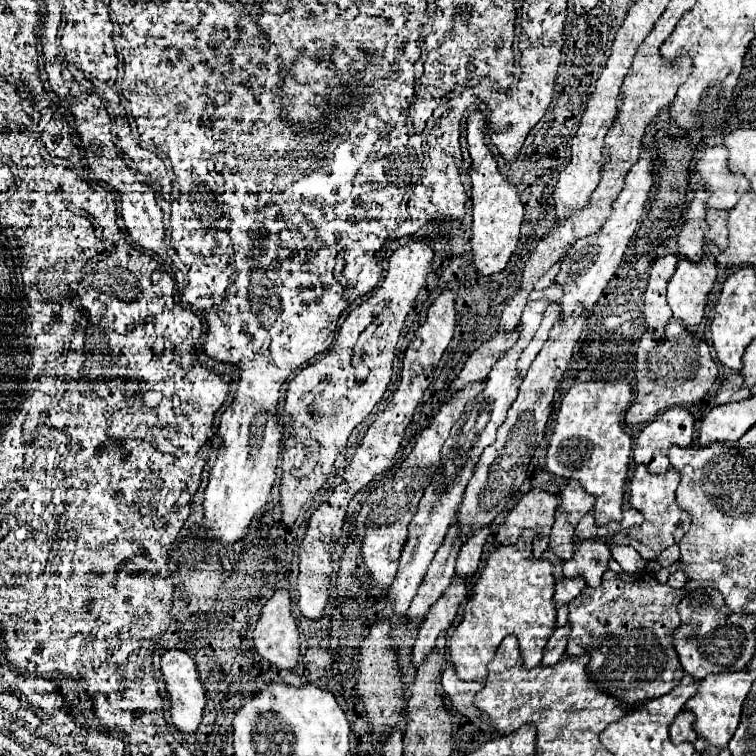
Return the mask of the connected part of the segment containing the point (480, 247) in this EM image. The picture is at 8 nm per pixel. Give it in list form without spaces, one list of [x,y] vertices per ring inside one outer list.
[[[472,112],[468,118],[468,150],[472,158],[470,178],[472,178],[472,266],[482,276],[502,272],[516,250],[520,236],[520,194],[514,184],[508,182],[504,174],[498,172],[496,160],[484,142],[484,114]]]

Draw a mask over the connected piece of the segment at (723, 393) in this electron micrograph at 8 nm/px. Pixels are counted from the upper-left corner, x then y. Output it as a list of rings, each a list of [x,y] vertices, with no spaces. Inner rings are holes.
[[[732,374],[722,382],[722,388],[716,396],[716,404],[726,404],[726,402],[738,402],[744,398],[750,398],[750,390],[742,386],[742,376],[740,374]]]

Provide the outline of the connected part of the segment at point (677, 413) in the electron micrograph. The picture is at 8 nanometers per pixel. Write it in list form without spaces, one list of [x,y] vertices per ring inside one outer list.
[[[682,406],[658,414],[658,418],[640,432],[632,454],[634,462],[646,464],[654,474],[666,472],[670,468],[668,448],[672,444],[688,446],[694,438],[694,424],[696,418]]]

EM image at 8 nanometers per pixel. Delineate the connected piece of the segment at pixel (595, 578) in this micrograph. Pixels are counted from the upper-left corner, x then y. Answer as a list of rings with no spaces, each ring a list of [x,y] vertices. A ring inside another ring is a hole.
[[[584,540],[576,552],[574,558],[564,562],[564,576],[574,578],[582,574],[586,578],[588,586],[598,586],[602,574],[608,568],[610,560],[610,548],[602,540]]]

